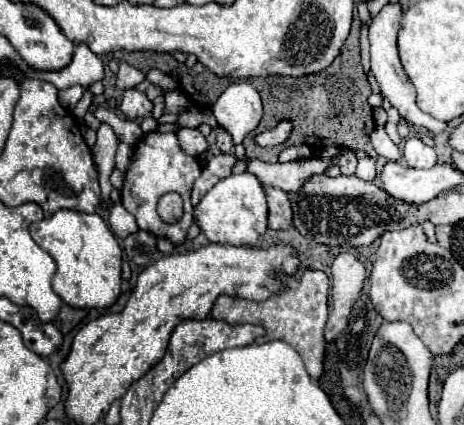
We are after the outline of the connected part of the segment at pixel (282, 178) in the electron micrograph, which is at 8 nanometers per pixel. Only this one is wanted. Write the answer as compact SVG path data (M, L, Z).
M243 158L243 162L247 164L245 172L257 176L263 184L277 186L285 192L297 192L301 188L301 184L305 182L305 178L309 178L311 174L321 174L331 164L331 162L323 162L319 158L311 158L303 164L299 164L299 162L265 164L261 160L251 160L251 158Z

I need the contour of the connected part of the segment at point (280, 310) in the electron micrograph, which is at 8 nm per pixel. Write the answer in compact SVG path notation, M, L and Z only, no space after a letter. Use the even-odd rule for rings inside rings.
M305 270L297 288L289 288L281 294L275 294L265 302L219 296L211 316L215 320L225 320L227 324L261 324L267 336L291 344L301 354L309 376L319 378L323 374L323 352L325 352L323 330L327 322L327 294L329 294L327 274L319 270Z

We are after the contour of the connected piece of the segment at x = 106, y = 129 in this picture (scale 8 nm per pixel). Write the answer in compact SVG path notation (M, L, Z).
M101 124L97 130L97 142L93 146L93 160L99 170L99 186L101 186L101 206L109 206L111 198L111 182L109 176L115 168L115 150L117 150L117 136L109 124Z

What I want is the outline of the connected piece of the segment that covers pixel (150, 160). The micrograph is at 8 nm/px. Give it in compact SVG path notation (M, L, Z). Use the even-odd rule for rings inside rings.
M159 130L149 132L133 148L133 156L131 156L129 166L125 170L125 180L123 180L123 188L121 188L121 202L123 202L125 210L135 216L137 226L141 230L147 230L155 236L163 236L163 238L171 240L173 244L183 244L185 234L187 234L189 226L193 224L191 186L193 186L195 178L201 174L201 170L203 170L201 158L185 154L179 146L177 134L159 132ZM167 192L181 194L181 198L185 202L185 214L183 214L181 222L177 222L177 224L163 224L163 220L159 218L159 214L155 210L157 200Z

